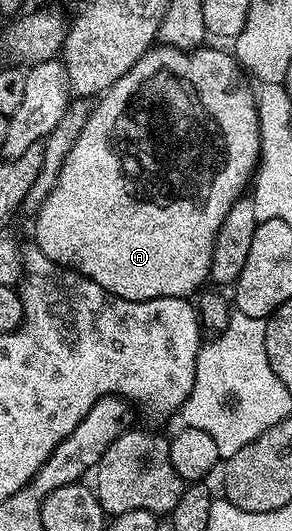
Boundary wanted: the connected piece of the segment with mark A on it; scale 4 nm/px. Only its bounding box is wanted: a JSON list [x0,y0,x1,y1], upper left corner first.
[33,46,261,300]

